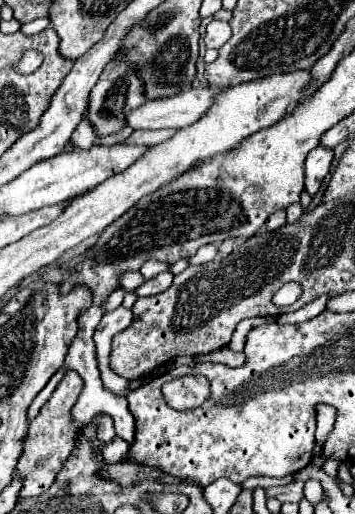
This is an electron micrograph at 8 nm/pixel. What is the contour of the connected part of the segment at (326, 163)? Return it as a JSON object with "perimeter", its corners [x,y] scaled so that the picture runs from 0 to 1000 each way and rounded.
{"perimeter":[[[893,282],[859,313],[859,368],[870,379],[887,379],[904,364],[904,352],[932,333],[938,317],[938,290],[921,290],[910,282]]]}

